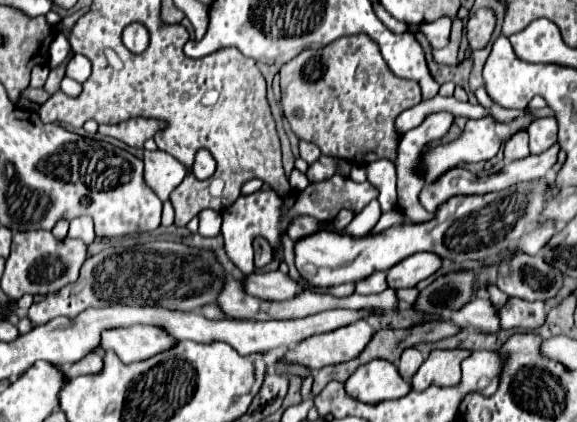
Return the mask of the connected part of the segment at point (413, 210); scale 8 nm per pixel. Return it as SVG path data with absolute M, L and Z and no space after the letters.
M446 111L429 114L417 128L413 128L405 133L399 142L397 160L395 162L397 172L397 198L399 198L399 206L405 210L405 216L407 216L405 222L407 224L419 224L419 222L427 222L427 220L433 218L433 214L425 212L419 206L419 202L417 202L417 194L419 194L419 190L425 184L425 176L421 174L419 166L421 166L423 152L427 150L427 146L447 134L447 130L453 124L453 118L455 116Z

